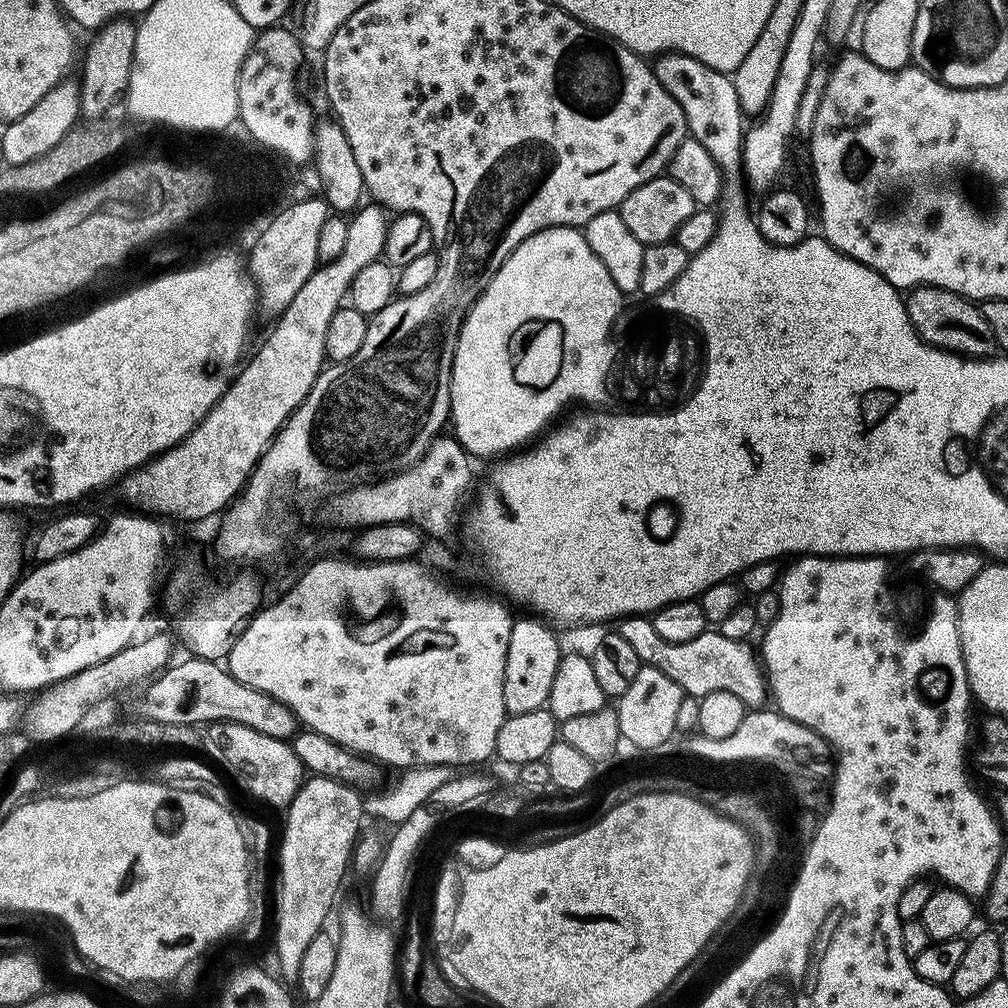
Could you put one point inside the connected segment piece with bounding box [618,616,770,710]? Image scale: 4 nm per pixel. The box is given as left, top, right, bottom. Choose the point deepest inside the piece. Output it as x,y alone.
712,664

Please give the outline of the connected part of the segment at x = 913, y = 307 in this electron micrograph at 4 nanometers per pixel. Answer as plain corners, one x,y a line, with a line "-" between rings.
914,288
907,293
906,303
910,322
916,327
917,334
932,348
941,348
943,352
954,352
965,358
992,358
997,355
996,339
986,322
983,311
973,301
941,288

